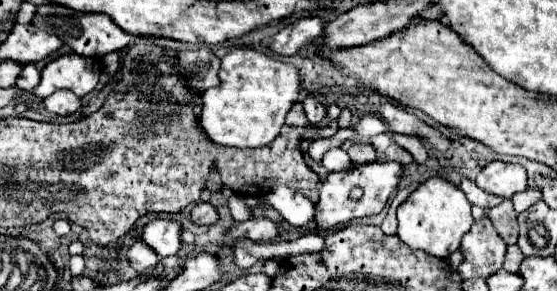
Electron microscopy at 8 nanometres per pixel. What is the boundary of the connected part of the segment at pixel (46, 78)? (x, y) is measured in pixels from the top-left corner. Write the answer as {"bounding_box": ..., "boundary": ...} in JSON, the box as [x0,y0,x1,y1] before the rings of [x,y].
{"bounding_box":[34,53,102,99],"boundary":[[[76,53],[62,55],[42,69],[42,81],[36,87],[34,95],[46,99],[54,91],[68,89],[78,97],[84,97],[96,87],[100,73],[102,63],[98,59],[86,59]]]}

